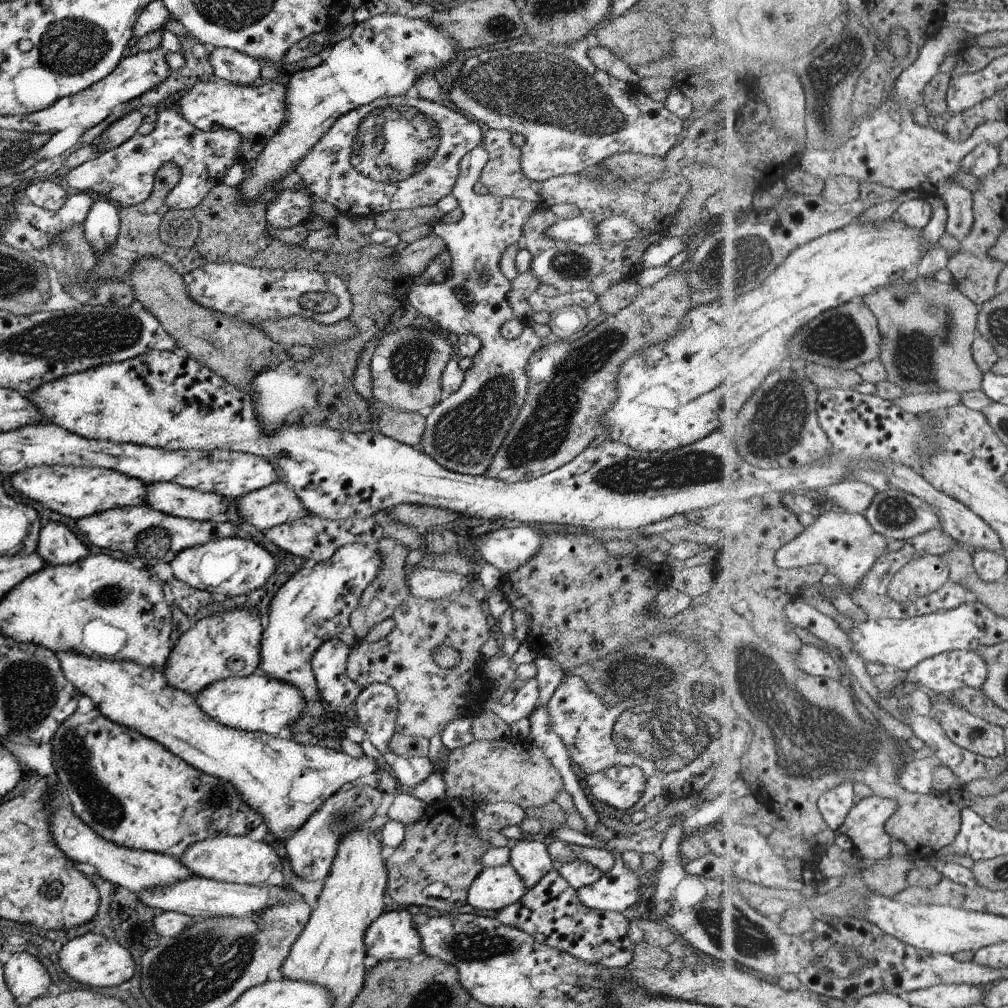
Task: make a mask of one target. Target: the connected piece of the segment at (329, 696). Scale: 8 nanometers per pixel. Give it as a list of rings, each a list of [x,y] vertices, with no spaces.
[[[333,638],[321,643],[311,655],[310,667],[313,678],[316,680],[316,687],[322,702],[335,719],[344,717],[347,708],[353,708],[357,695],[361,692],[361,688],[345,674],[348,654],[349,647],[338,638]]]

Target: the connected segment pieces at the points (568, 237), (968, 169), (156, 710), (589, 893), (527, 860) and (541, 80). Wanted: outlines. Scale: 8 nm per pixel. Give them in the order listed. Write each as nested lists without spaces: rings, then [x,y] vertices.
[[[580,215],[571,219],[556,219],[545,229],[545,236],[561,242],[578,245],[591,243],[595,226]]]
[[[983,141],[963,158],[961,171],[982,179],[987,174],[991,174],[1001,162],[999,146]]]
[[[71,651],[58,652],[57,658],[64,677],[79,691],[82,696],[89,696],[95,708],[105,718],[139,732],[158,742],[171,754],[184,760],[189,766],[214,776],[220,781],[232,784],[239,793],[239,798],[249,808],[260,814],[266,830],[277,840],[290,839],[302,824],[327,800],[333,793],[343,789],[345,783],[372,780],[372,775],[383,764],[366,756],[354,759],[343,751],[335,751],[317,745],[302,745],[293,740],[269,736],[267,733],[242,731],[226,727],[216,720],[209,719],[199,710],[193,696],[172,687],[161,671],[144,667],[131,661],[105,660],[86,657]]]
[[[611,853],[614,858],[613,866],[605,873],[602,873],[599,879],[593,884],[582,886],[576,889],[578,901],[587,908],[598,911],[613,911],[620,913],[627,906],[635,904],[637,900],[647,897],[647,876],[635,874],[630,871],[623,863],[621,854]]]
[[[528,836],[515,841],[509,849],[508,863],[523,881],[526,889],[534,887],[542,876],[553,869],[553,860],[546,853],[546,847]]]
[[[584,38],[570,45],[547,45],[526,39],[503,50],[469,56],[461,64],[444,102],[460,112],[471,114],[480,125],[503,128],[510,134],[522,134],[520,169],[532,181],[543,182],[551,177],[581,174],[616,152],[663,157],[673,144],[677,144],[682,120],[636,86],[597,70],[586,55],[587,50]]]

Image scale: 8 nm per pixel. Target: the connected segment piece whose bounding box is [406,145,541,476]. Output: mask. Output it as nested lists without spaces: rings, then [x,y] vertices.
[[[474,146],[458,162],[458,175],[451,189],[451,196],[458,202],[461,216],[457,222],[437,222],[432,227],[432,233],[444,242],[451,261],[451,278],[439,285],[428,288],[413,283],[407,293],[407,302],[418,312],[421,321],[445,329],[452,336],[473,335],[480,342],[479,350],[471,357],[471,364],[463,371],[463,380],[455,393],[441,399],[424,418],[424,431],[418,442],[418,449],[430,456],[443,469],[461,473],[462,475],[483,475],[487,470],[493,455],[497,452],[503,438],[518,415],[523,404],[527,388],[527,375],[524,368],[527,359],[541,345],[539,338],[532,332],[529,323],[519,321],[523,325],[521,334],[516,338],[506,340],[499,335],[503,322],[514,318],[512,308],[508,305],[506,294],[510,289],[508,281],[499,270],[498,260],[501,252],[509,245],[515,245],[521,236],[524,220],[538,207],[537,204],[500,197],[492,193],[475,194],[473,184],[478,180],[487,162],[487,153],[481,146]]]

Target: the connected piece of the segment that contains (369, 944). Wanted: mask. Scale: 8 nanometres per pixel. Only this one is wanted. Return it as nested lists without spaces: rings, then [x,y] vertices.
[[[406,910],[382,912],[363,933],[364,952],[377,961],[409,960],[422,951],[420,940]]]

